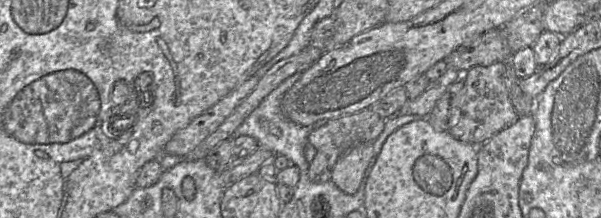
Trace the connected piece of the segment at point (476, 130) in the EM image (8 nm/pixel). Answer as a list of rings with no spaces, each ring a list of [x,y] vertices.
[[[495,62],[487,66],[473,66],[463,73],[465,93],[461,118],[448,132],[457,140],[480,146],[511,126],[518,119],[517,114],[506,87],[506,72],[509,62]]]

